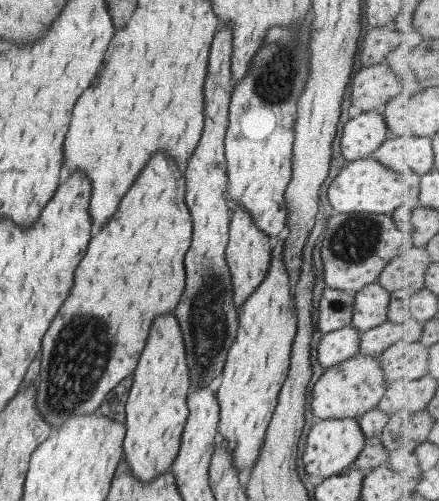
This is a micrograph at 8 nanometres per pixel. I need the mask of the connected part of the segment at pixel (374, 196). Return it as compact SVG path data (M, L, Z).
M369 157L348 161L332 180L327 198L334 214L365 212L391 214L397 208L419 208L422 204L422 175L419 172L395 172Z

